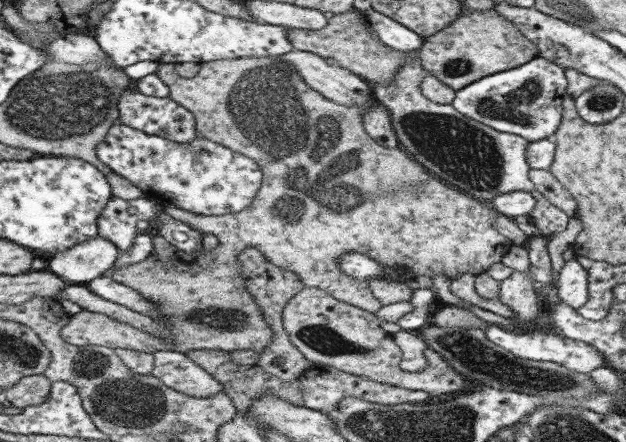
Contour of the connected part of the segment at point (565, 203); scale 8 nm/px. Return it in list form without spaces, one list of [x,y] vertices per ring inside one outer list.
[[[534,169],[529,172],[534,189],[542,193],[552,204],[561,207],[569,217],[576,216],[577,204],[569,191],[564,191],[559,180],[549,169]]]

